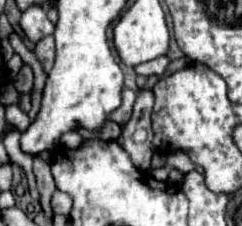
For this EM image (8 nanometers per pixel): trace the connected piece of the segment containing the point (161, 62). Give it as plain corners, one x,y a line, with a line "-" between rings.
162,55
162,57
158,57
158,59
140,63
140,65
136,65
134,69
136,69
138,75
146,75
146,77
150,77
150,75
158,75
158,77
160,77
160,75
164,73
164,69
166,69
168,63
170,63
170,59
168,59
166,55

